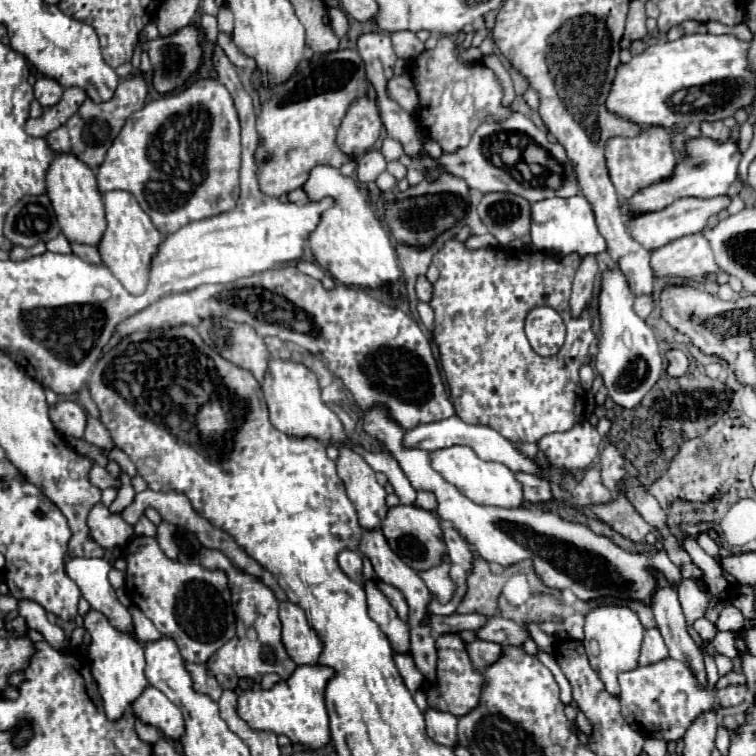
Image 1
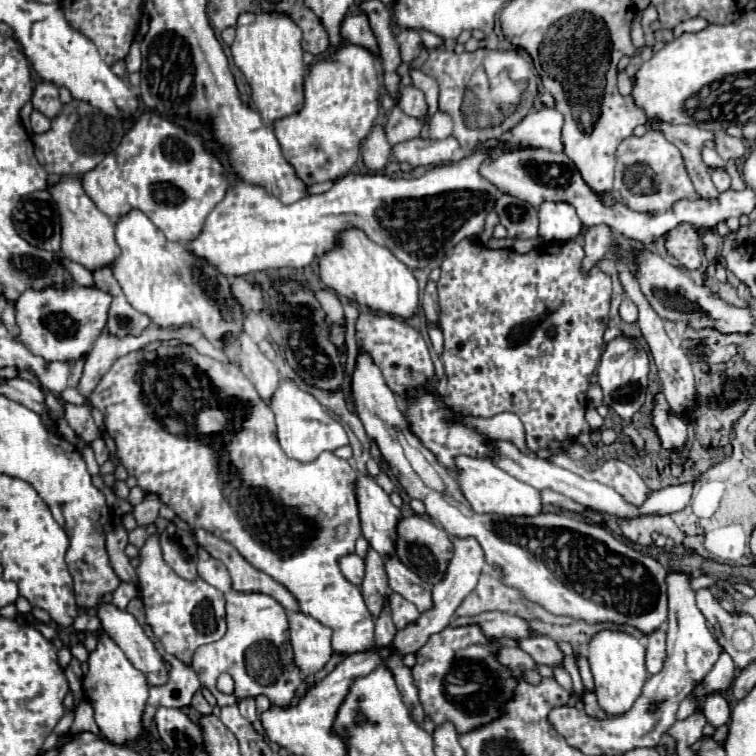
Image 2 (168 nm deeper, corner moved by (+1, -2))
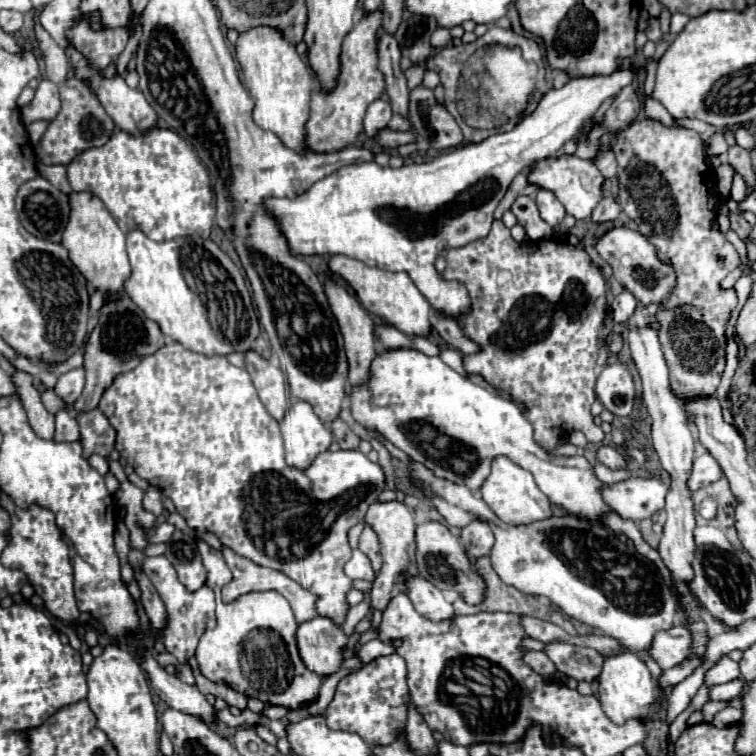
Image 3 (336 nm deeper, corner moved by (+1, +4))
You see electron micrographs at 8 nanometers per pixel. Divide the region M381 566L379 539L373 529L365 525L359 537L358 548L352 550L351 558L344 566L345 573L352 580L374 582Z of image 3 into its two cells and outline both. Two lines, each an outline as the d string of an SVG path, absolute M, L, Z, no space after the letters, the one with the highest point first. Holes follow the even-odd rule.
M368 525L364 526L362 534L359 537L358 548L368 557L371 567L375 574L381 571L382 556L380 556L379 539Z
M360 548L352 550L351 558L344 566L346 575L352 580L367 580L374 582L377 574L373 571L368 557Z

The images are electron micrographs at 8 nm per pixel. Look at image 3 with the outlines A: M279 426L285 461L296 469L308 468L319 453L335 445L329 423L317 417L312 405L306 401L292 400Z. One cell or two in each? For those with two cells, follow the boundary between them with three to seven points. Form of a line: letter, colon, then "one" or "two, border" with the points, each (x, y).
A: one

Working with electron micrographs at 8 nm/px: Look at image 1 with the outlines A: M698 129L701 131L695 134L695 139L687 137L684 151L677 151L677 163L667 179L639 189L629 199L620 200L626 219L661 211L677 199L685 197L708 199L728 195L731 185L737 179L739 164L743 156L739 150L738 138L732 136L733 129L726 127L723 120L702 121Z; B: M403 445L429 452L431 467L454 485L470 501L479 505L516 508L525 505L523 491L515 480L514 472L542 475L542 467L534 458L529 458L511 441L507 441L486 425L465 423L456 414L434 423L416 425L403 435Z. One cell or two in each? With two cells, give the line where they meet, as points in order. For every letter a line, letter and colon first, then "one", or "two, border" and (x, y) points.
A: two, border (697, 134), (720, 141), (726, 140), (731, 136)
B: two, border (430, 452), (437, 448), (465, 444), (482, 459), (500, 462), (513, 472)

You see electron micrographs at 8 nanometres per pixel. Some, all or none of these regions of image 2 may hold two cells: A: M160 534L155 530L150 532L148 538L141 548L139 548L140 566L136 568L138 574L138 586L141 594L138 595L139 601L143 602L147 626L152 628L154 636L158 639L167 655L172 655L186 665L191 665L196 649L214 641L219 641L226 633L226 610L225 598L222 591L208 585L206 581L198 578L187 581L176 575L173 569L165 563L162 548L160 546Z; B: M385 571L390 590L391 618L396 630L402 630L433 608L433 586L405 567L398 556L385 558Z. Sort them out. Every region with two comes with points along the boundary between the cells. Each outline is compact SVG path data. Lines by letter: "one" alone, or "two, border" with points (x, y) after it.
A: one
B: two, border (390, 591), (401, 594), (421, 613)

